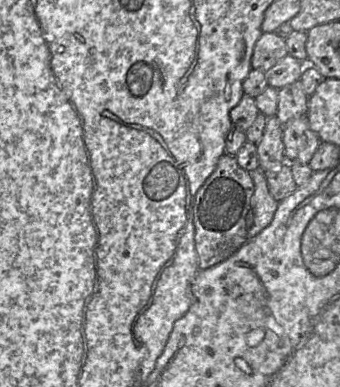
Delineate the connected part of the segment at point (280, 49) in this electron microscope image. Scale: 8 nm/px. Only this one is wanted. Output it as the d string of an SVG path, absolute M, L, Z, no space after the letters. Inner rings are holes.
M262 33L256 41L251 68L267 72L288 54L285 40L272 33Z

